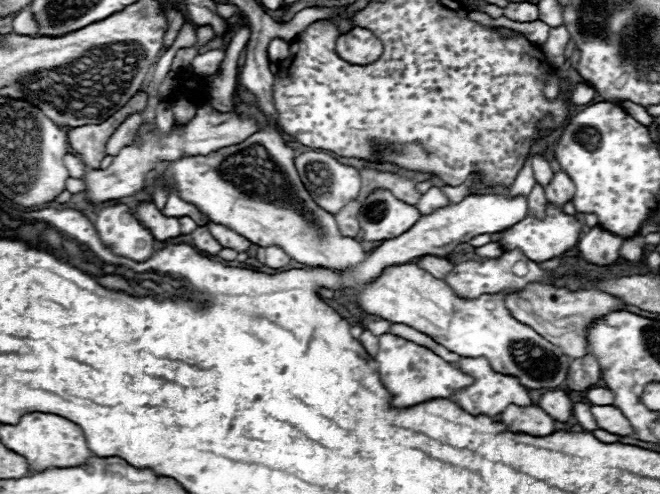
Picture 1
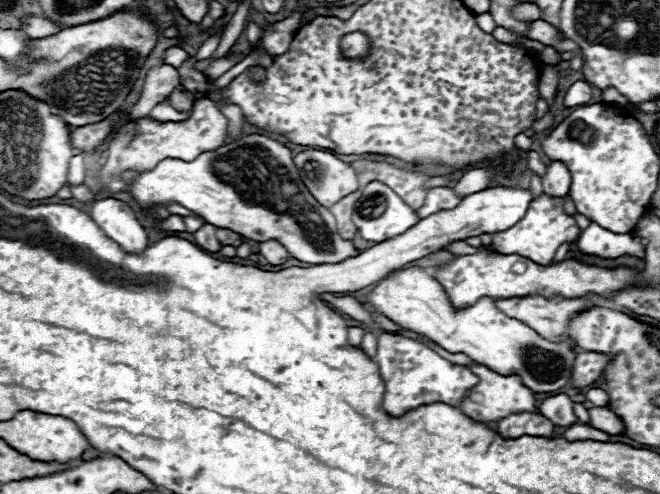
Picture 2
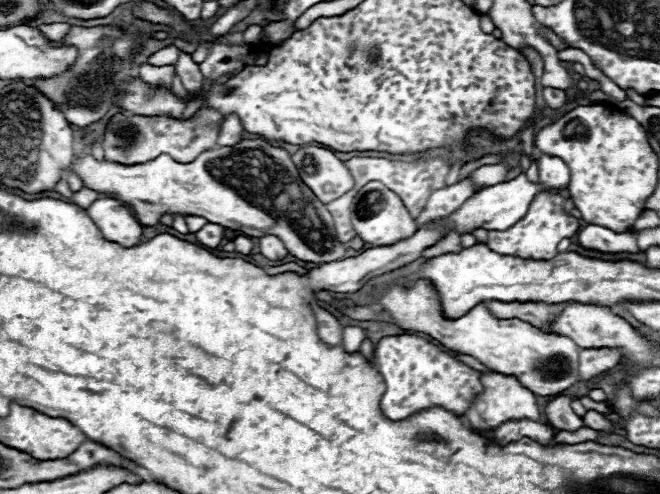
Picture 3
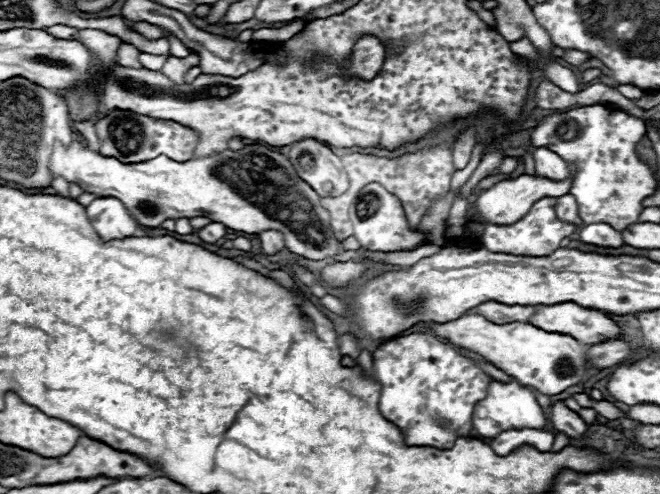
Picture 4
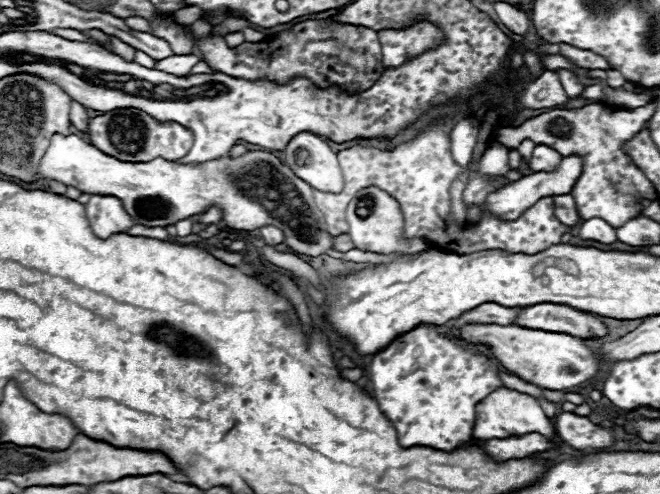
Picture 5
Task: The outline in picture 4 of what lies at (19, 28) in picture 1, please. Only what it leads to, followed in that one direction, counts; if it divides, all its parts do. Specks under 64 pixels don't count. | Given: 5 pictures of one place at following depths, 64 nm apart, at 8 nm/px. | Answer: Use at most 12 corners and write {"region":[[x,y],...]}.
{"region":[[50,26],[48,34],[64,40],[76,40],[76,28]]}

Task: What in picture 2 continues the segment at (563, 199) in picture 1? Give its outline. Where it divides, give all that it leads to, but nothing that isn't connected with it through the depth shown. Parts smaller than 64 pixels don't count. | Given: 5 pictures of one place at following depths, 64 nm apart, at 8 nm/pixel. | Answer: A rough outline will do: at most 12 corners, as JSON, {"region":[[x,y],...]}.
{"region":[[552,160],[542,188],[550,196],[570,192],[570,170]]}

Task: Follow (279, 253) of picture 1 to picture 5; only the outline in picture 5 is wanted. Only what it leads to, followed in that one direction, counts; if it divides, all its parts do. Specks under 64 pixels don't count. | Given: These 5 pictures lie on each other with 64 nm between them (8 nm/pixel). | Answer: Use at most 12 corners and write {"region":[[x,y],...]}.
{"region":[[276,226],[260,228],[260,236],[270,246],[284,242],[282,230]]}

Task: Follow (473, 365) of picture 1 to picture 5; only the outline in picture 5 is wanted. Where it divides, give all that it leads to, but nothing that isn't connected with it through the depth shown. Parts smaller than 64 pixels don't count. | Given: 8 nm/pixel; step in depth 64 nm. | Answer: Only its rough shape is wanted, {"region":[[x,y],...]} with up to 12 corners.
{"region":[[508,388],[476,406],[474,438],[544,434],[554,424],[538,400]]}

